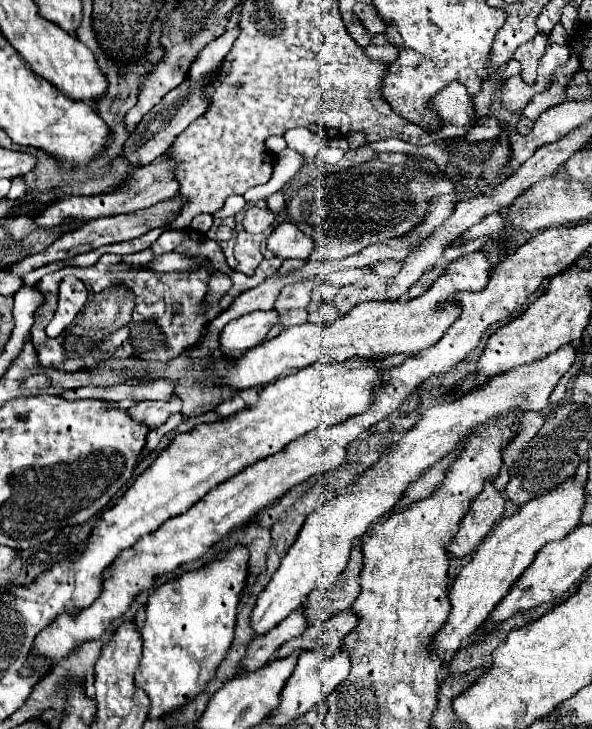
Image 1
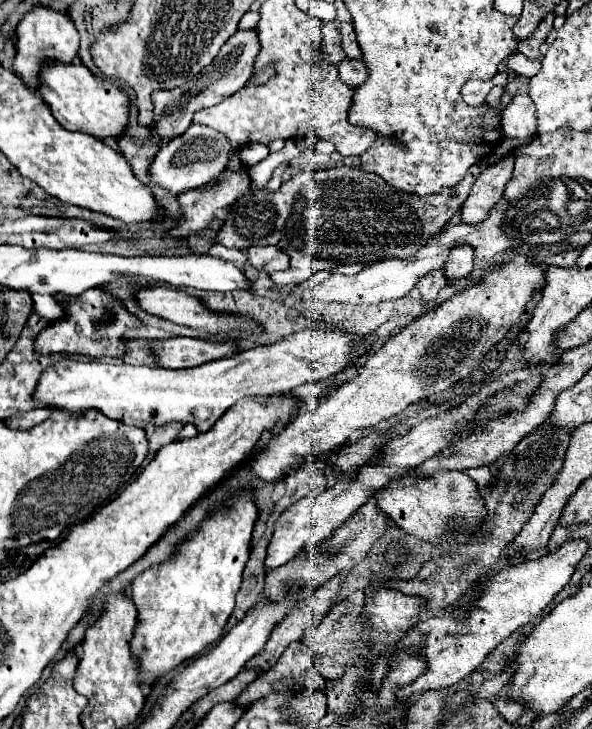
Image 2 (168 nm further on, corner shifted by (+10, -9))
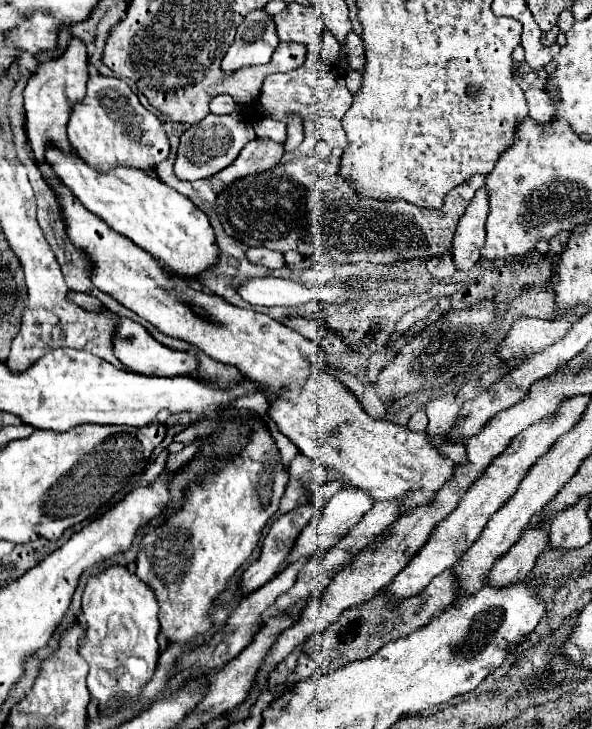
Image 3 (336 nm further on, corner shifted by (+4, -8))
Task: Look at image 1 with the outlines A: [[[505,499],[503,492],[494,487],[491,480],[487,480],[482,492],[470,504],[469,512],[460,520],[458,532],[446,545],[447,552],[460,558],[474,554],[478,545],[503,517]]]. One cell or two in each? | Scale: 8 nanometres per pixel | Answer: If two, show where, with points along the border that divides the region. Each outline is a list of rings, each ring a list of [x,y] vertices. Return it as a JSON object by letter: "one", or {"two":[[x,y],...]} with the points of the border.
{"A":"one"}

